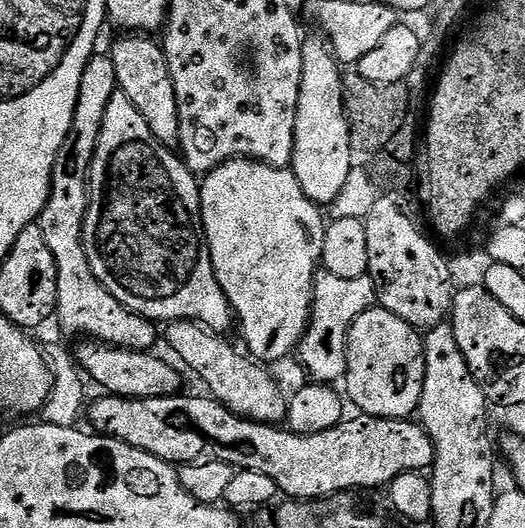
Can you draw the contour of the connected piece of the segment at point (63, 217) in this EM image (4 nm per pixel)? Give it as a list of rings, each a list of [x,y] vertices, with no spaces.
[[[96,54],[85,66],[85,74],[81,76],[81,94],[77,94],[77,110],[73,110],[73,126],[57,154],[57,162],[53,166],[51,179],[51,193],[49,202],[45,202],[45,210],[39,215],[38,223],[41,234],[45,234],[45,242],[49,242],[49,250],[53,250],[53,258],[57,262],[57,321],[71,336],[75,338],[90,338],[100,344],[113,344],[116,348],[133,348],[137,352],[154,349],[156,325],[144,316],[138,316],[129,310],[105,286],[101,286],[99,279],[87,261],[85,246],[83,245],[83,223],[87,208],[91,205],[91,163],[97,150],[97,142],[101,138],[101,126],[105,122],[105,110],[109,110],[109,102],[119,88],[117,70],[113,67],[110,55]]]

